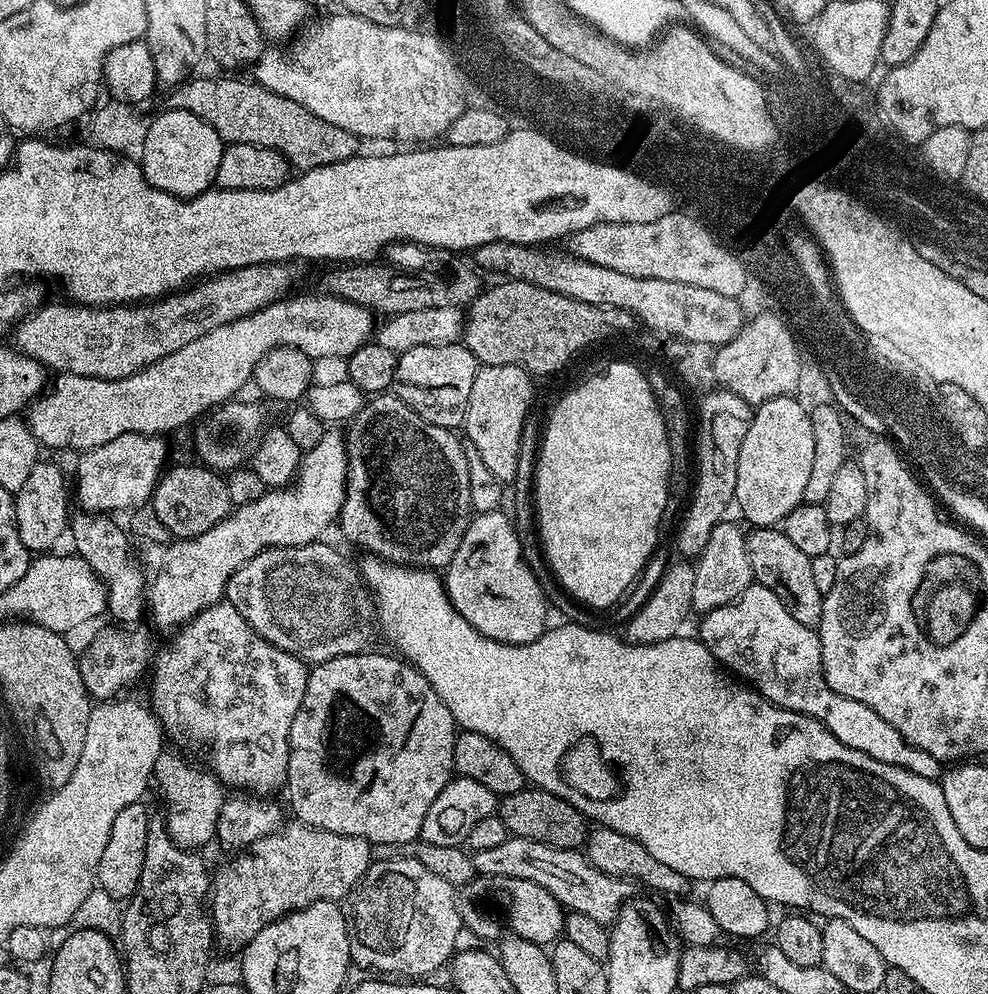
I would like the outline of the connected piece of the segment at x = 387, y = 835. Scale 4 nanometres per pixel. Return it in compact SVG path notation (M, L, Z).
M365 650L358 654L346 654L338 658L330 658L326 662L315 665L308 673L306 694L302 698L302 706L298 706L298 714L294 714L294 722L290 722L290 762L288 763L288 804L297 821L309 824L318 830L330 830L334 834L346 834L354 838L362 838L369 844L405 844L420 839L422 821L426 819L426 810L434 803L434 798L442 794L442 790L454 779L454 742L458 735L456 720L446 710L446 702L438 698L434 686L426 682L419 670L412 667L399 655L387 656L384 652Z

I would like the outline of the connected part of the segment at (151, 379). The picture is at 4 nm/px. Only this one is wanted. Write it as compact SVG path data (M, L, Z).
M293 295L291 298L276 300L254 314L238 318L226 326L218 326L210 330L210 334L202 334L202 338L194 338L194 342L182 346L182 350L174 350L174 354L166 354L166 358L147 364L141 372L135 372L126 378L107 380L61 372L27 409L28 428L34 434L36 441L45 449L73 448L76 454L102 446L103 443L111 442L127 432L147 436L169 434L168 432L182 427L183 424L191 425L199 421L205 414L211 413L212 409L219 408L221 404L226 404L233 399L239 393L236 391L247 380L249 383L253 379L256 363L270 350L275 348L302 350L302 354L312 357L313 361L320 362L320 360L332 360L335 356L347 358L350 354L354 354L354 350L358 350L373 339L374 316L363 304L356 304L353 300L343 300L337 296L319 295Z

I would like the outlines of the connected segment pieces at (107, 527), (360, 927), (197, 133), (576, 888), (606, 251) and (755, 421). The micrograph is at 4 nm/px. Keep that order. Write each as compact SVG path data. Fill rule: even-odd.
M77 511L70 520L70 536L72 532L72 544L75 555L81 556L98 574L98 578L108 591L106 612L113 616L115 623L120 626L136 626L140 615L146 612L146 576L132 553L132 544L128 541L129 533L115 524L113 517L99 512ZM128 535L128 536L127 536Z
M410 858L378 860L369 864L366 874L348 893L343 905L346 930L350 938L353 965L373 968L376 974L391 974L396 978L428 978L431 972L447 965L457 951L456 939L462 933L456 905L457 889L446 878L426 870L422 862Z
M173 107L167 111L149 122L144 132L144 149L138 152L138 163L144 169L144 177L150 186L182 200L190 200L215 185L218 162L222 162L226 145L214 126L202 122L198 114Z
M509 835L506 842L491 850L478 850L471 853L477 873L494 878L526 878L526 882L538 882L568 912L586 914L594 922L608 926L620 913L620 908L633 895L633 885L627 880L619 880L610 874L602 874L598 866L588 861L583 851L575 848L555 848L530 838Z
M673 217L669 220L658 218L654 222L648 222L646 224L595 224L582 232L576 233L575 236L571 237L570 244L572 244L572 248L570 248L571 255L578 257L578 259L592 262L598 266L607 266L609 270L619 270L621 274L634 274L634 278L666 278L666 282L690 282L690 286L702 286L706 290L718 290L718 294L726 294L727 296L734 297L739 297L741 295L740 264L732 264L732 260L729 259L720 248L716 248L716 244L708 239L705 232L697 228L692 221L681 219L680 217Z
M795 395L779 396L778 398L770 398L765 404L759 405L753 411L750 430L746 430L746 438L742 438L742 450L738 450L738 482L736 483L736 499L734 504L735 507L740 507L740 512L749 520L749 525L758 528L783 525L786 514L790 514L790 510L794 510L797 506L804 503L806 481L810 478L810 466L814 462L814 430L810 430L809 409L807 407L804 409L796 399Z

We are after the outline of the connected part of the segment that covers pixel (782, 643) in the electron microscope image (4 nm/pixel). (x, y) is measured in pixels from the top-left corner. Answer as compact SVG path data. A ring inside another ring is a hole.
M752 583L737 600L732 600L726 606L718 606L718 610L710 610L699 617L700 632L698 639L703 642L729 673L743 678L751 687L772 704L786 710L794 710L822 722L838 738L838 742L846 742L854 750L862 750L862 754L870 754L870 758L878 758L878 762L893 764L899 768L910 770L922 778L936 780L941 775L941 761L934 759L926 750L918 750L890 726L890 722L878 718L870 706L862 706L862 702L854 702L854 698L842 698L830 686L822 670L822 646L816 628L807 628L782 606L782 598L774 594L774 590L766 590L766 586Z

